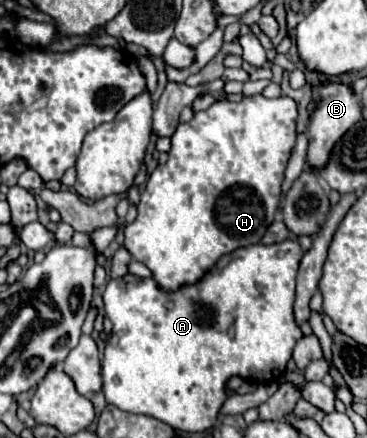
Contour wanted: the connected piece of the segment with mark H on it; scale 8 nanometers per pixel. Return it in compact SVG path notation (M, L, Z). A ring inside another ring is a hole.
M254 95L238 103L212 103L206 111L194 113L192 121L178 125L172 135L168 161L152 171L140 195L136 221L124 227L124 247L152 271L152 277L162 289L174 291L182 285L196 283L222 255L260 243L278 211L284 169L296 143L296 121L298 111L294 99Z

